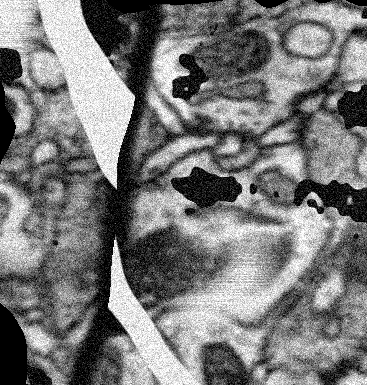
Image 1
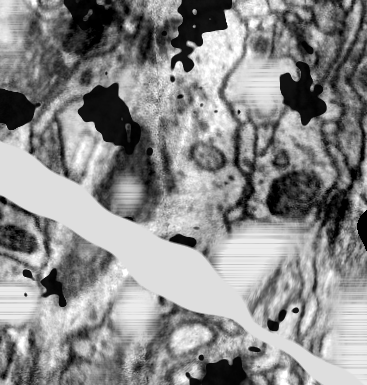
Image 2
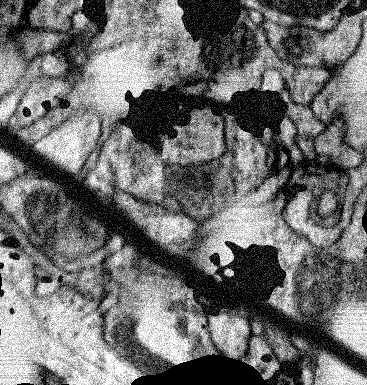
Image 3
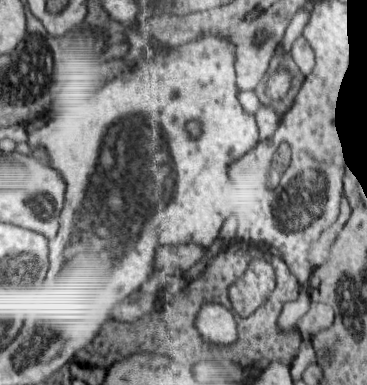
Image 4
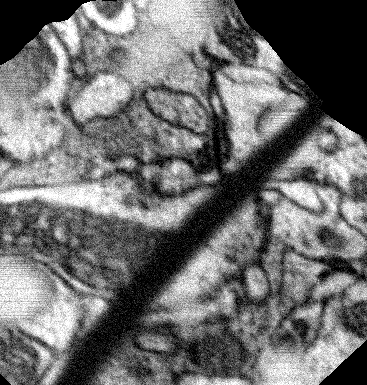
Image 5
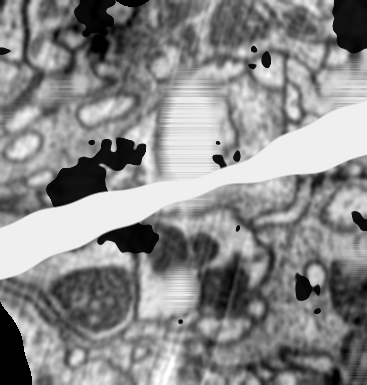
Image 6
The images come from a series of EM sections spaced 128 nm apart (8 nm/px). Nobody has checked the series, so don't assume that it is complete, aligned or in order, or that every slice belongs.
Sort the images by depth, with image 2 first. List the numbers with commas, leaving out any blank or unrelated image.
2, 4, 5, 1, 3, 6

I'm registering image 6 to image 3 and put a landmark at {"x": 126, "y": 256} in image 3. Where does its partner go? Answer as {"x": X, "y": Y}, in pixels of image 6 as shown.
{"x": 135, "y": 323}

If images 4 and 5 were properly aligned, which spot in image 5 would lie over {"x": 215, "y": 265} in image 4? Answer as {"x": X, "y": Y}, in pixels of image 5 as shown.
{"x": 168, "y": 152}

